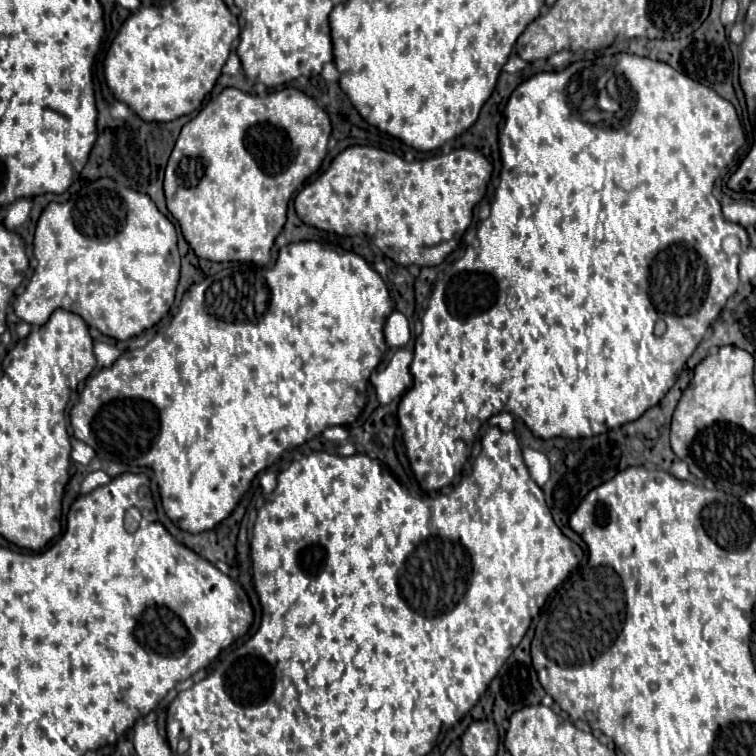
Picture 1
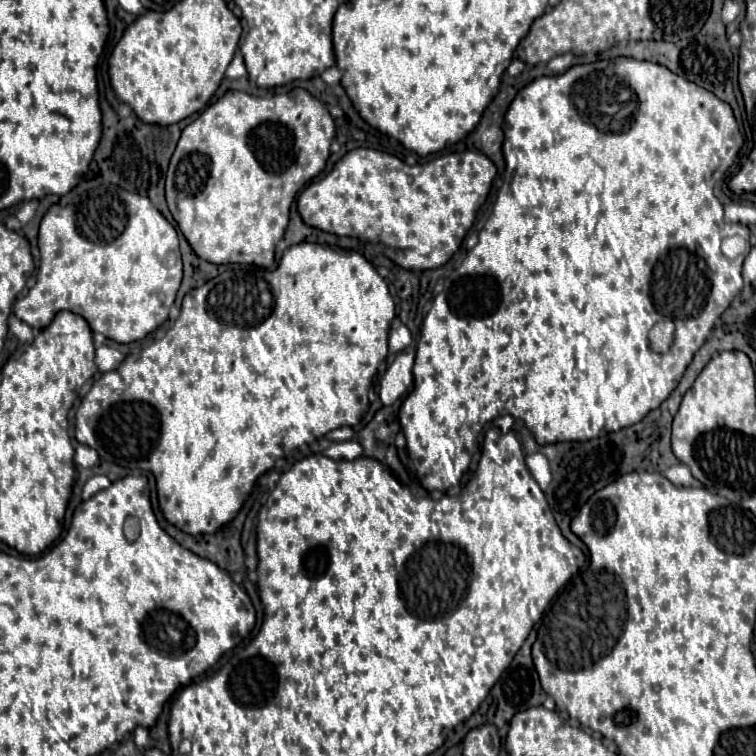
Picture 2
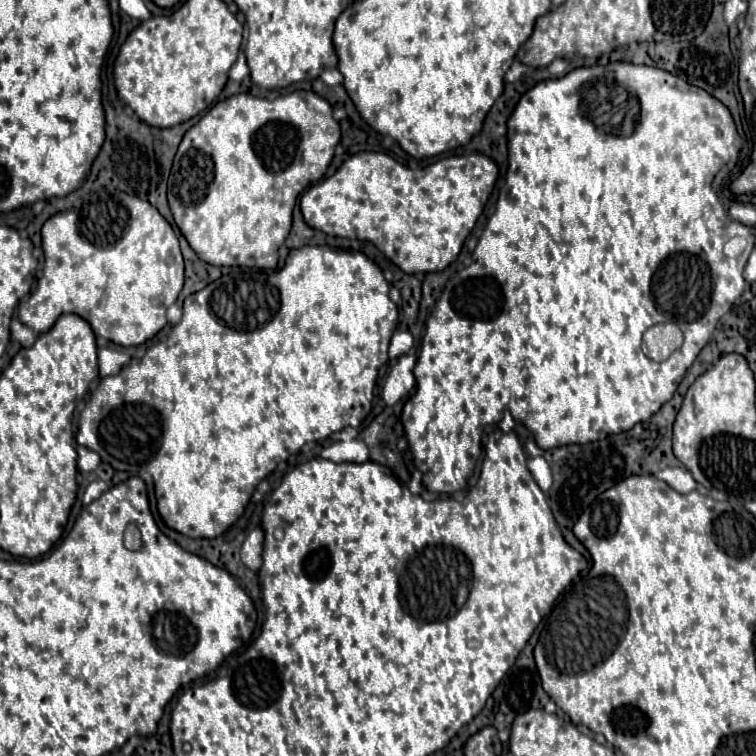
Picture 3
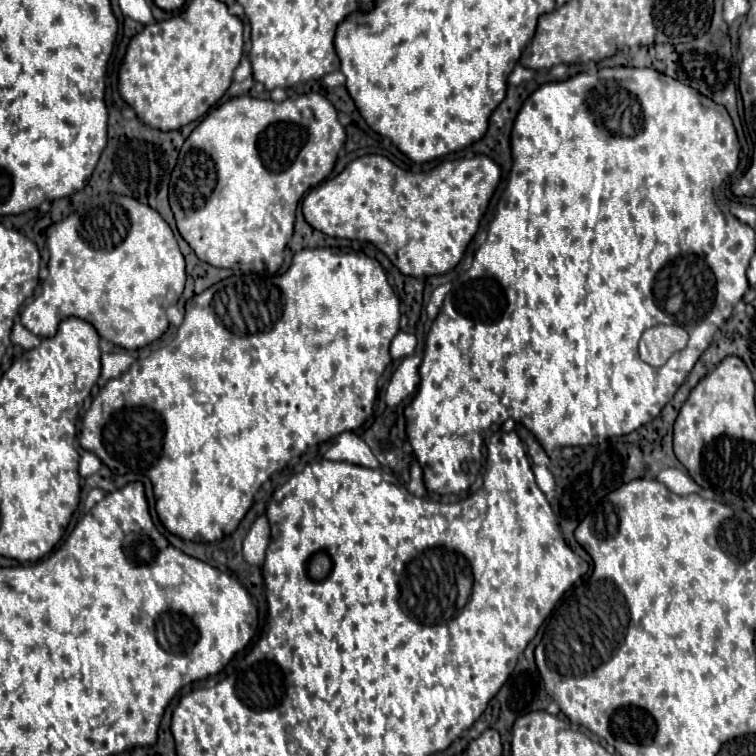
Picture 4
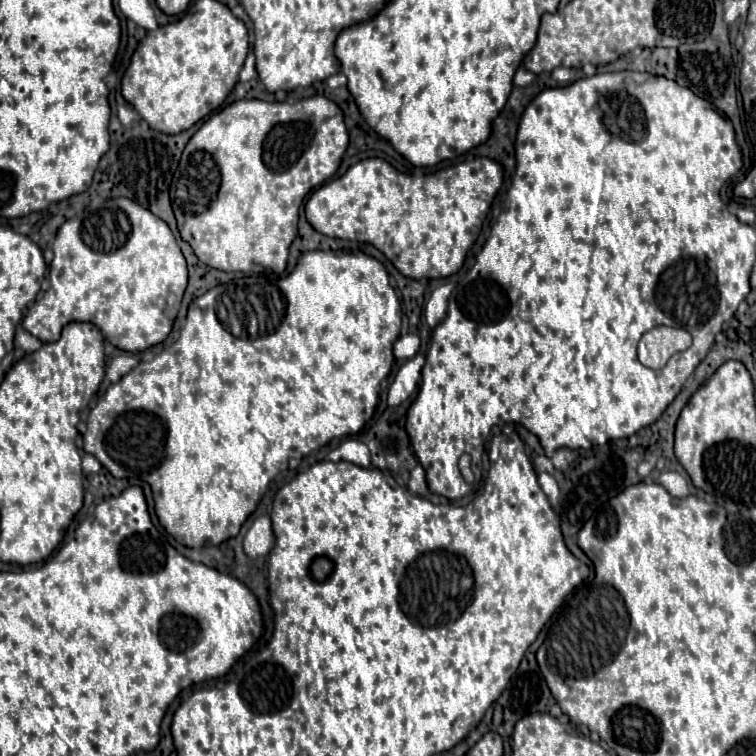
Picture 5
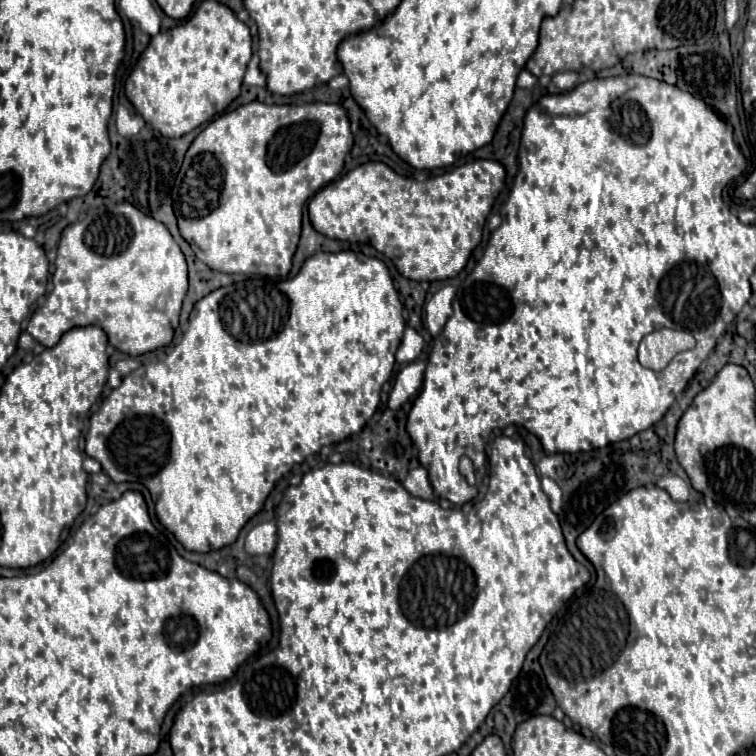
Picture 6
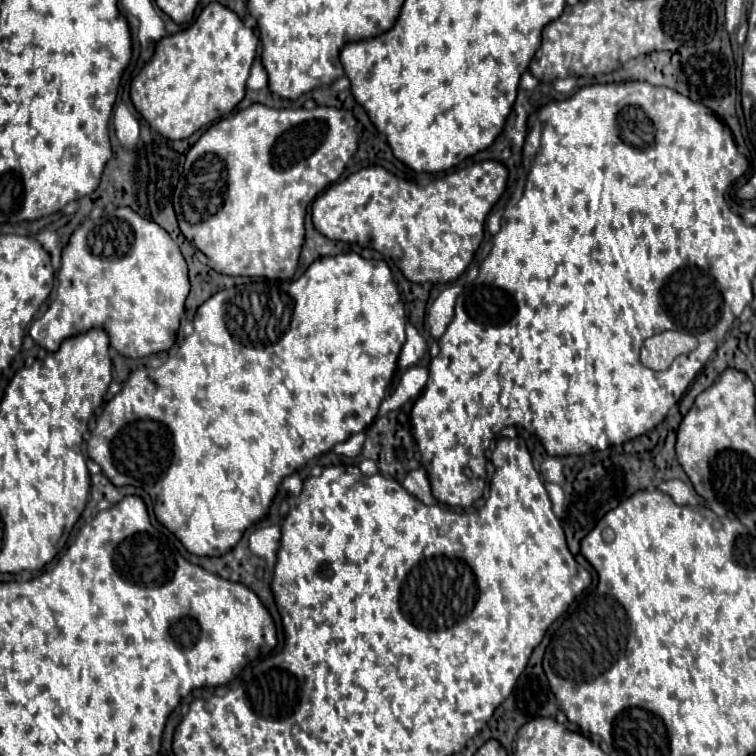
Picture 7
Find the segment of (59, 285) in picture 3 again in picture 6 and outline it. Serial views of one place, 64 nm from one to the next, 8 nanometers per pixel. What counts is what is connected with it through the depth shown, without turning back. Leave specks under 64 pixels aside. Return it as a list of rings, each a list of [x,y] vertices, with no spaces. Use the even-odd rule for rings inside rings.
[[[130,202],[88,210],[86,216],[62,230],[54,266],[54,288],[46,296],[44,304],[30,316],[26,326],[26,332],[30,332],[42,346],[50,348],[70,328],[88,324],[100,326],[106,332],[108,342],[130,356],[140,356],[170,344],[188,290],[188,270],[180,246],[162,222],[142,214]]]

